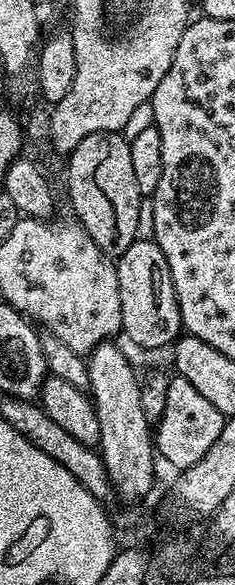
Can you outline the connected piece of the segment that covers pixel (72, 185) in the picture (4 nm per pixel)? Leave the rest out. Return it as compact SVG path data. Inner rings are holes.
M107 131L106 133L90 133L67 156L68 159L68 199L72 202L71 214L76 222L81 223L86 233L102 249L102 253L108 256L108 243L110 237L120 237L116 211L112 205L112 199L108 197L106 185L118 183L112 179L118 177L134 177L134 168L130 158L130 142L119 131Z

